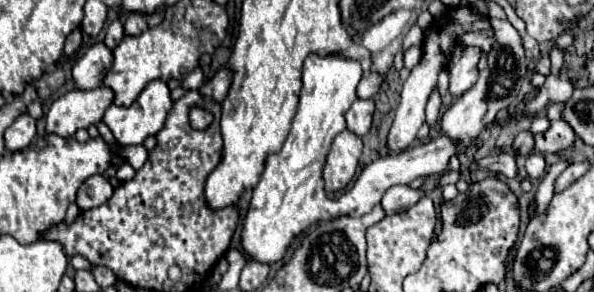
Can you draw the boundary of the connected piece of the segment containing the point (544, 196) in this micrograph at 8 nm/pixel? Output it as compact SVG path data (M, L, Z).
M557 161L555 165L551 165L551 169L547 171L547 175L543 177L539 189L537 189L537 195L535 195L535 215L543 213L549 203L551 203L551 197L553 197L553 181L557 179L557 175L567 167L569 163L567 161Z

